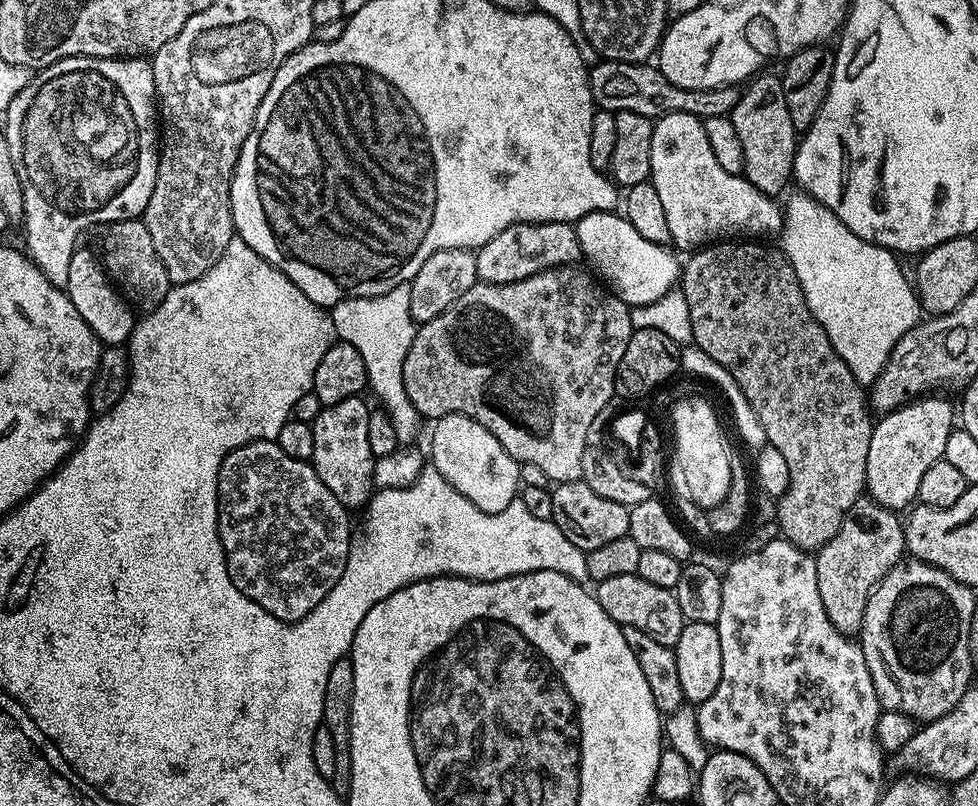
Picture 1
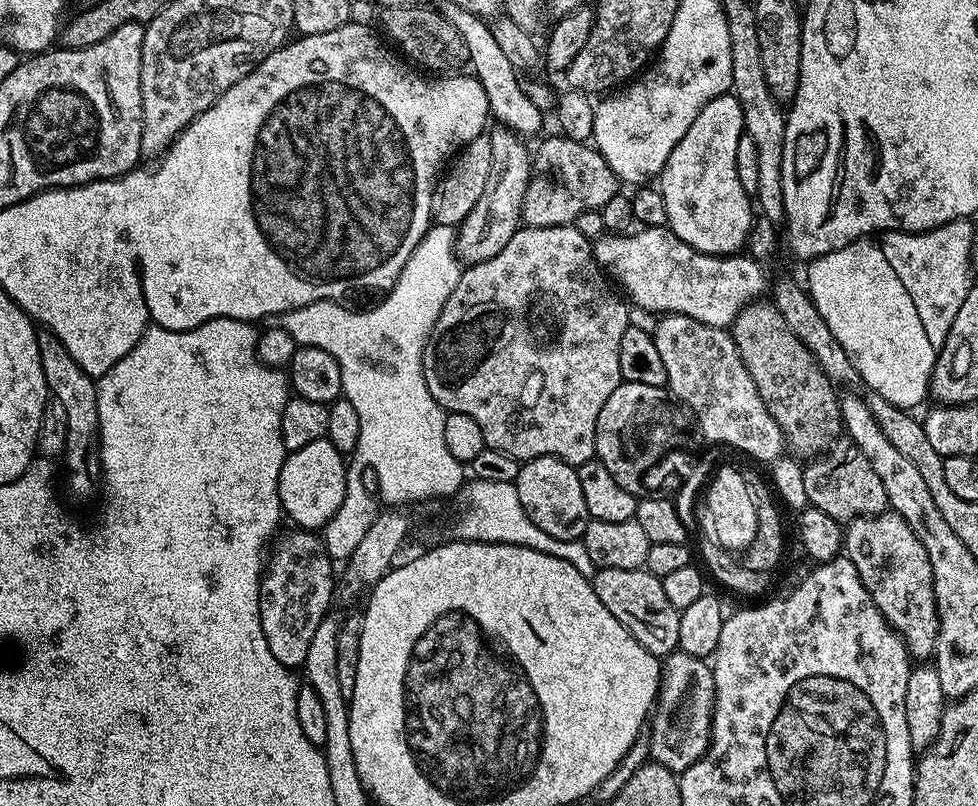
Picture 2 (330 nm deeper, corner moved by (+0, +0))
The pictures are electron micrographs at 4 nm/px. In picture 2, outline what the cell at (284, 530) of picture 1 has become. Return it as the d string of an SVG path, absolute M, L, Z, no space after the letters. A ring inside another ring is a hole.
M293 531L289 536L281 535L275 541L276 549L274 544L267 557L260 578L260 621L266 646L270 646L270 654L274 654L274 658L278 658L282 666L296 670L306 662L306 654L310 641L314 638L314 630L318 630L325 616L329 615L331 608L328 607L334 604L334 574L332 576L334 561L328 556L321 537L315 531Z

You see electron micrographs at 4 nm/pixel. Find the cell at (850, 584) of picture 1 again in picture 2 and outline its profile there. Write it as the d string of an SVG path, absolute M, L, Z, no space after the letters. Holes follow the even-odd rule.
M837 438L827 452L805 463L803 470L808 504L830 514L830 518L847 522L857 520L859 516L877 516L888 508L882 481L878 474L874 474L874 466L866 462L866 454L858 450L853 440Z

